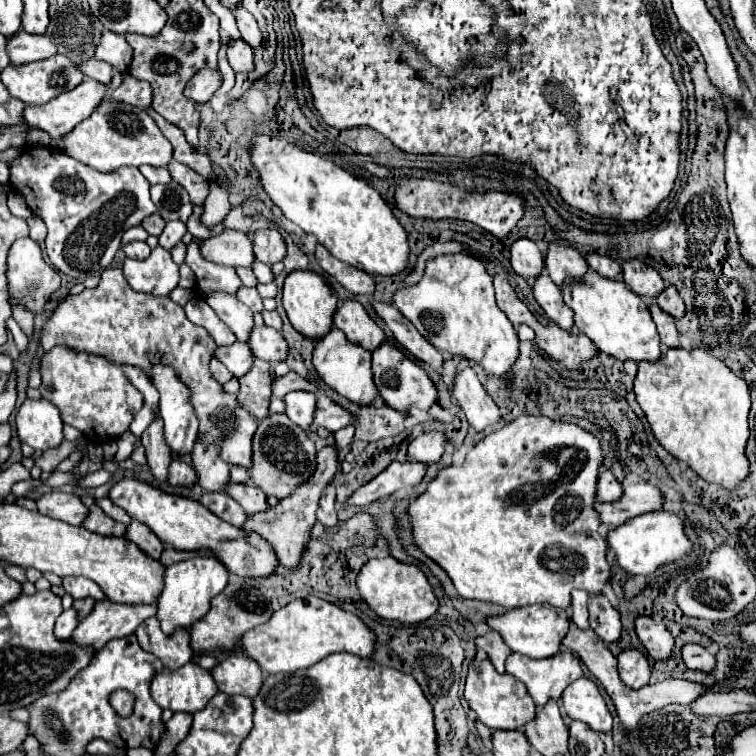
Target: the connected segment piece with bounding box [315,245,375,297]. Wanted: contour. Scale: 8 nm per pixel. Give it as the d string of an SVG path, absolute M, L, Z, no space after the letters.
M317 245L315 259L317 259L319 267L321 267L327 275L335 277L347 291L351 291L351 293L355 293L355 295L367 295L367 297L373 295L373 291L375 291L373 275L369 275L369 273L365 273L365 271L359 271L357 267L339 261L339 259L333 257L323 245Z

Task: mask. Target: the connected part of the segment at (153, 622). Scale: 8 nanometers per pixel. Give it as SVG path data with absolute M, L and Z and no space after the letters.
M157 617L141 623L135 635L143 651L157 655L167 669L179 669L191 661L193 653L189 647L189 633L177 631L177 635L165 635L157 623Z

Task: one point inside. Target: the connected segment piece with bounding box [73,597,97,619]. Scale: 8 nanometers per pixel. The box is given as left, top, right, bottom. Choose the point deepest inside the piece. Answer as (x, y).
(84, 606)

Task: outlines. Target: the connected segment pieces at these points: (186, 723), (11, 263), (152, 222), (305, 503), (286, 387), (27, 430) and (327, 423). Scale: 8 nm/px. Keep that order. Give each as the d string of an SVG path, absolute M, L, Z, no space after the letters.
M175 713L169 721L167 721L167 737L163 739L161 747L157 753L161 755L169 755L177 743L181 743L185 739L185 735L189 733L191 729L191 721L193 721L193 715L191 713Z
M29 237L17 239L11 245L9 257L7 257L7 279L9 279L11 301L25 305L33 313L43 311L43 307L47 303L47 297L53 295L59 289L59 283L61 283L61 277L51 269L51 265L47 265L43 261L39 245L33 239L29 239Z
M153 213L153 215L149 215L149 219L145 219L145 223L141 223L141 225L145 227L145 231L147 231L149 235L161 235L161 231L163 231L163 227L165 227L165 221L161 219L161 215Z
M323 447L317 453L317 469L315 473L301 485L297 487L297 491L293 491L293 495L281 499L275 507L267 507L265 511L259 511L257 515L249 515L249 519L245 521L245 525L241 529L245 529L245 533L257 533L261 535L261 539L265 539L267 543L273 545L273 551L279 559L279 563L283 567L295 569L301 561L301 553L309 541L309 531L313 527L315 519L315 511L319 505L319 497L323 493L323 489L327 487L327 483L333 479L337 471L337 449L331 447Z
M289 371L283 377L277 377L277 375L273 377L273 395L275 397L285 397L291 391L317 391L317 387L305 381L303 377L299 377L295 371Z
M25 399L17 411L17 435L21 443L31 445L35 451L59 447L63 441L63 421L57 407L53 407L53 403L49 403L47 399Z
M319 393L317 397L317 411L313 417L313 427L311 431L317 431L319 427L325 427L327 431L335 433L341 427L347 427L353 423L353 417L341 409L339 405L335 405L325 393Z

